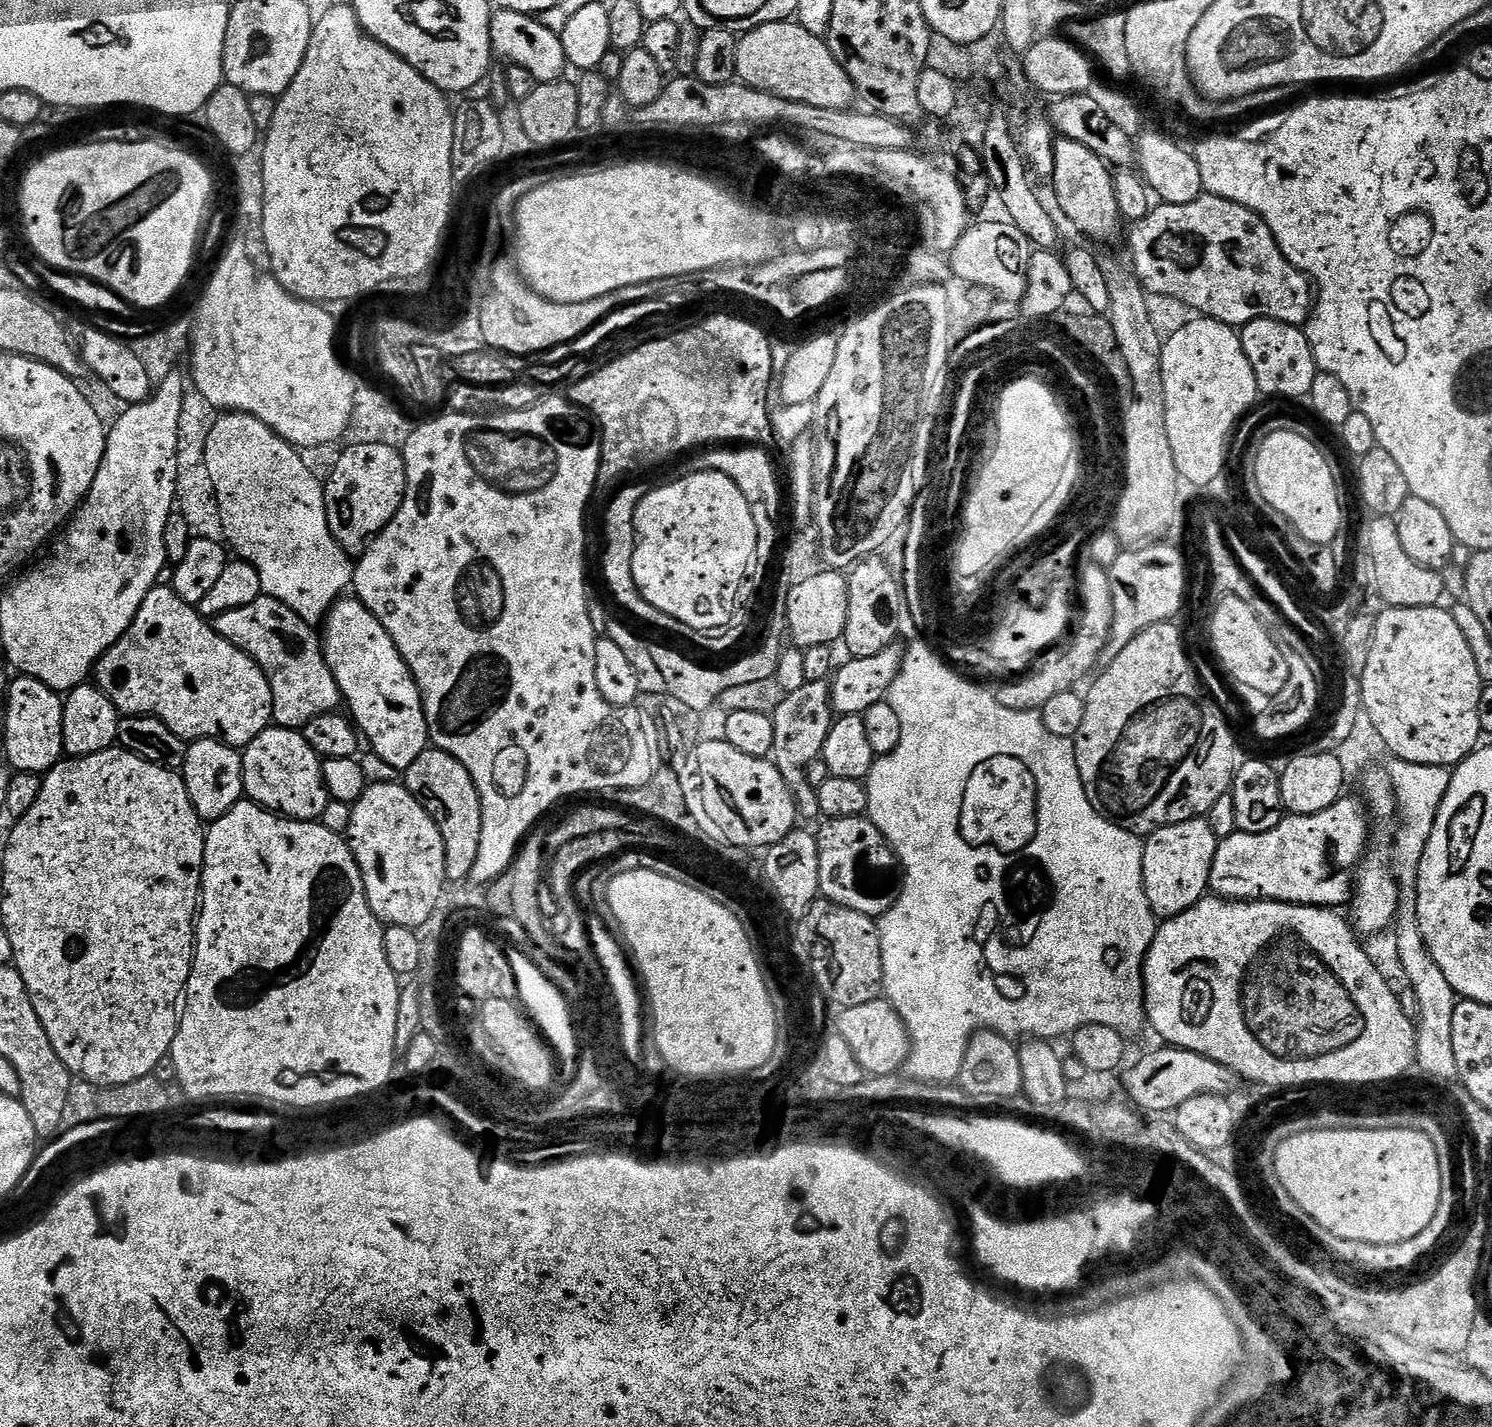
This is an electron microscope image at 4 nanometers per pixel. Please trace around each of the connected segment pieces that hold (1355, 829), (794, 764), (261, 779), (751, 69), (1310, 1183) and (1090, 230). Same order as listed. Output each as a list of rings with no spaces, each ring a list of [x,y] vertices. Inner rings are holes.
[[[1349,794],[1341,795],[1334,806],[1326,806],[1318,814],[1309,816],[1285,815],[1274,830],[1266,834],[1236,832],[1216,845],[1214,862],[1210,866],[1209,889],[1226,900],[1273,900],[1283,904],[1309,904],[1311,908],[1339,909],[1354,895],[1354,877],[1365,859],[1368,848],[1370,816],[1365,805]]]
[[[826,681],[807,682],[798,690],[785,695],[783,702],[772,713],[774,722],[774,746],[772,761],[787,788],[795,798],[796,815],[801,821],[821,819],[816,789],[809,782],[808,766],[823,755],[826,738],[834,723],[831,685]]]
[[[270,726],[243,749],[244,796],[289,820],[319,821],[330,799],[324,785],[322,758],[306,742],[303,731]]]
[[[798,22],[783,24],[767,24],[756,28],[753,32],[741,35],[738,46],[738,66],[736,75],[739,83],[747,84],[749,88],[756,88],[760,92],[770,92],[774,96],[781,96],[787,100],[806,102],[810,106],[823,108],[847,109],[854,100],[852,80],[846,70],[834,58],[827,43],[821,37],[810,34]]]
[[[1387,1128],[1386,1130],[1318,1130],[1317,1132],[1303,1132],[1294,1134],[1294,1138],[1286,1138],[1276,1151],[1276,1173],[1278,1182],[1310,1214],[1318,1226],[1326,1226],[1330,1234],[1338,1234],[1338,1238],[1349,1240],[1350,1242],[1370,1242],[1371,1244],[1404,1244],[1410,1238],[1418,1238],[1430,1222],[1436,1220],[1438,1214],[1438,1202],[1442,1198],[1442,1170],[1438,1162],[1438,1150],[1434,1150],[1434,1142],[1426,1134],[1418,1134],[1416,1130],[1402,1130],[1401,1128]]]
[[[1063,138],[1054,143],[1054,174],[1050,187],[1056,191],[1056,200],[1064,216],[1084,236],[1092,240],[1112,240],[1122,225],[1118,202],[1114,198],[1113,173],[1109,165],[1093,152],[1086,150],[1082,142]]]

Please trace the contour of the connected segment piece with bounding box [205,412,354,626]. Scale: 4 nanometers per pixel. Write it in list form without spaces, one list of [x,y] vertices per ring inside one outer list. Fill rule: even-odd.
[[[244,412],[221,415],[205,444],[205,466],[220,507],[227,547],[258,570],[263,595],[290,606],[294,614],[316,626],[327,617],[332,605],[347,593],[344,591],[352,588],[354,560],[330,534],[321,477],[319,480],[299,455],[303,456],[273,428],[266,426],[266,422]]]

